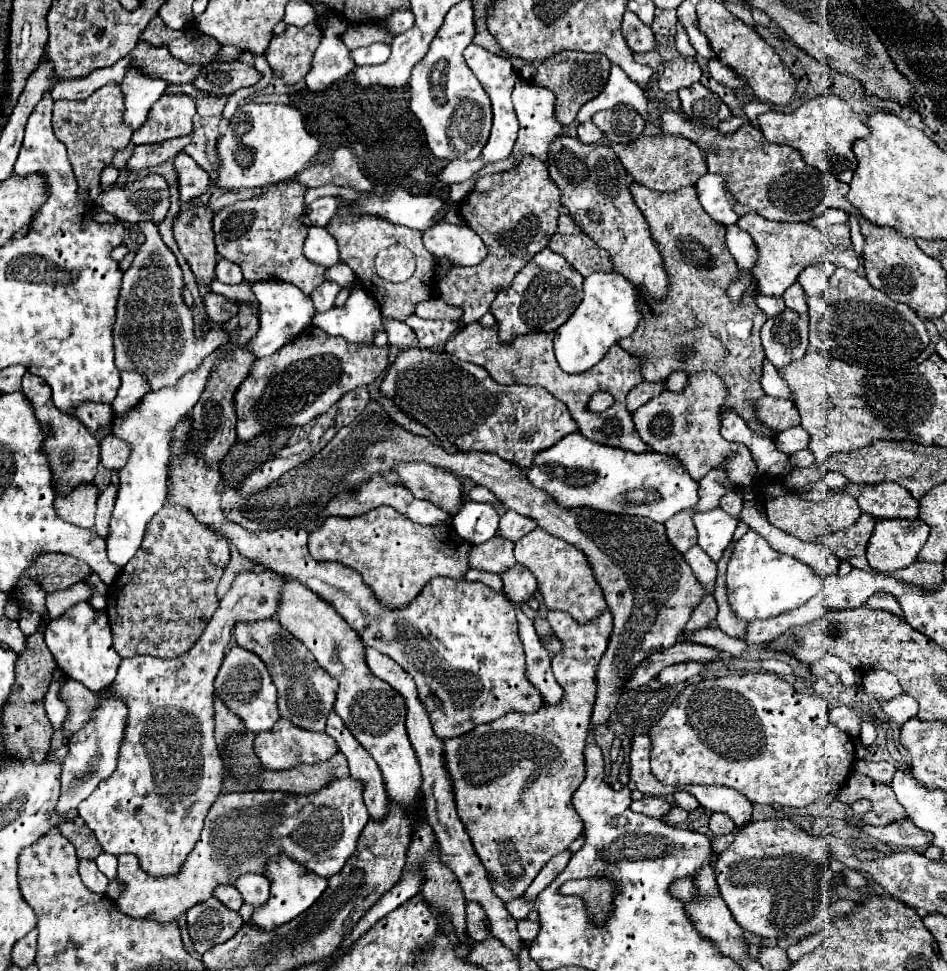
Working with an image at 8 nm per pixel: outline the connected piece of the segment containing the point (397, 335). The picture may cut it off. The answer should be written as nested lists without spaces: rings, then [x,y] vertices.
[[[384,319],[384,325],[386,325],[386,335],[388,335],[388,343],[392,347],[398,347],[398,349],[408,349],[414,345],[416,341],[416,335],[414,331],[402,323],[402,321],[394,321],[394,319]]]

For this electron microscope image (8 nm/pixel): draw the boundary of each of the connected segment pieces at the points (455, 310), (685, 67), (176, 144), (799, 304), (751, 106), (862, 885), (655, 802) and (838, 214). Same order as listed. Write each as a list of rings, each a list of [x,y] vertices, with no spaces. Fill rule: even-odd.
[[[432,297],[432,299],[416,305],[416,313],[422,319],[450,319],[450,321],[454,321],[454,319],[462,317],[462,309],[460,307],[448,305],[440,297]]]
[[[676,57],[676,59],[664,63],[664,71],[658,79],[658,87],[664,93],[680,91],[680,89],[690,87],[692,83],[700,81],[700,75],[702,75],[702,69],[694,59]]]
[[[184,135],[184,137],[168,139],[168,141],[162,141],[162,143],[138,145],[134,149],[134,155],[130,157],[126,169],[142,171],[142,169],[156,167],[156,165],[160,165],[160,163],[164,163],[168,159],[174,159],[190,141],[192,141],[192,135]]]
[[[798,283],[790,285],[790,287],[784,291],[782,299],[784,299],[784,303],[786,303],[788,309],[796,311],[796,313],[802,315],[802,317],[808,315],[808,311],[806,311],[806,297],[804,297],[804,291],[802,291],[802,287],[800,287]]]
[[[750,101],[750,103],[746,103],[746,105],[744,105],[744,113],[746,113],[746,115],[748,115],[748,119],[752,121],[752,125],[756,125],[756,117],[758,117],[760,113],[766,113],[766,111],[770,111],[770,105],[768,105],[768,103]]]
[[[844,869],[844,877],[846,877],[846,887],[856,891],[856,889],[866,889],[868,887],[868,879],[854,869]]]
[[[644,797],[640,801],[634,801],[632,803],[632,809],[636,813],[644,813],[644,815],[648,815],[652,819],[662,821],[670,813],[672,805],[666,799],[662,799],[662,797]]]
[[[826,209],[820,217],[816,217],[812,223],[816,225],[816,227],[820,227],[822,231],[830,231],[832,229],[832,225],[836,225],[836,223],[846,223],[848,221],[848,215],[844,213],[844,211],[840,211],[840,209]]]

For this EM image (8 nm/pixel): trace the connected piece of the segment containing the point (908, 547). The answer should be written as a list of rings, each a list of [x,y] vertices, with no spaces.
[[[878,519],[868,541],[868,563],[884,573],[908,567],[916,561],[928,533],[928,525],[920,519]]]

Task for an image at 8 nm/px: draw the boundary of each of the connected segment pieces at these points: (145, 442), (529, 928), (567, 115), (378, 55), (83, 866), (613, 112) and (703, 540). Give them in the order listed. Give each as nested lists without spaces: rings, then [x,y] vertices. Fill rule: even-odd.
[[[224,347],[218,349],[216,353],[212,353],[212,357],[204,359],[200,371],[184,375],[184,379],[180,379],[172,387],[164,387],[164,391],[146,393],[138,405],[134,405],[128,413],[116,417],[112,425],[112,435],[130,443],[130,457],[128,463],[118,471],[120,475],[118,497],[110,519],[110,533],[106,539],[106,553],[112,565],[124,567],[134,557],[134,553],[142,543],[146,523],[166,503],[166,483],[170,473],[168,463],[170,463],[170,445],[174,429],[180,421],[188,417],[192,407],[198,403],[208,375],[214,363],[224,355],[224,351],[226,351]]]
[[[528,918],[517,921],[517,931],[522,941],[530,943],[536,939],[540,930],[539,922],[530,921]]]
[[[564,51],[560,55],[554,55],[552,59],[546,59],[546,63],[520,63],[520,59],[510,59],[510,61],[514,69],[520,73],[520,77],[536,85],[544,85],[556,95],[556,119],[560,119],[560,123],[572,123],[580,107],[590,99],[594,99],[596,95],[600,95],[612,67],[606,55],[582,53],[582,51]]]
[[[372,43],[368,47],[360,47],[350,51],[356,65],[378,65],[386,62],[390,56],[391,48],[385,43]]]
[[[80,859],[80,877],[88,889],[102,893],[102,895],[106,893],[108,885],[110,885],[110,879],[104,873],[100,873],[96,863],[90,859]]]
[[[616,105],[614,109],[600,111],[592,117],[592,121],[614,143],[632,141],[644,131],[644,117],[628,105]]]
[[[716,507],[704,513],[694,513],[694,525],[698,533],[698,545],[710,555],[712,561],[720,561],[738,527],[738,519]]]

